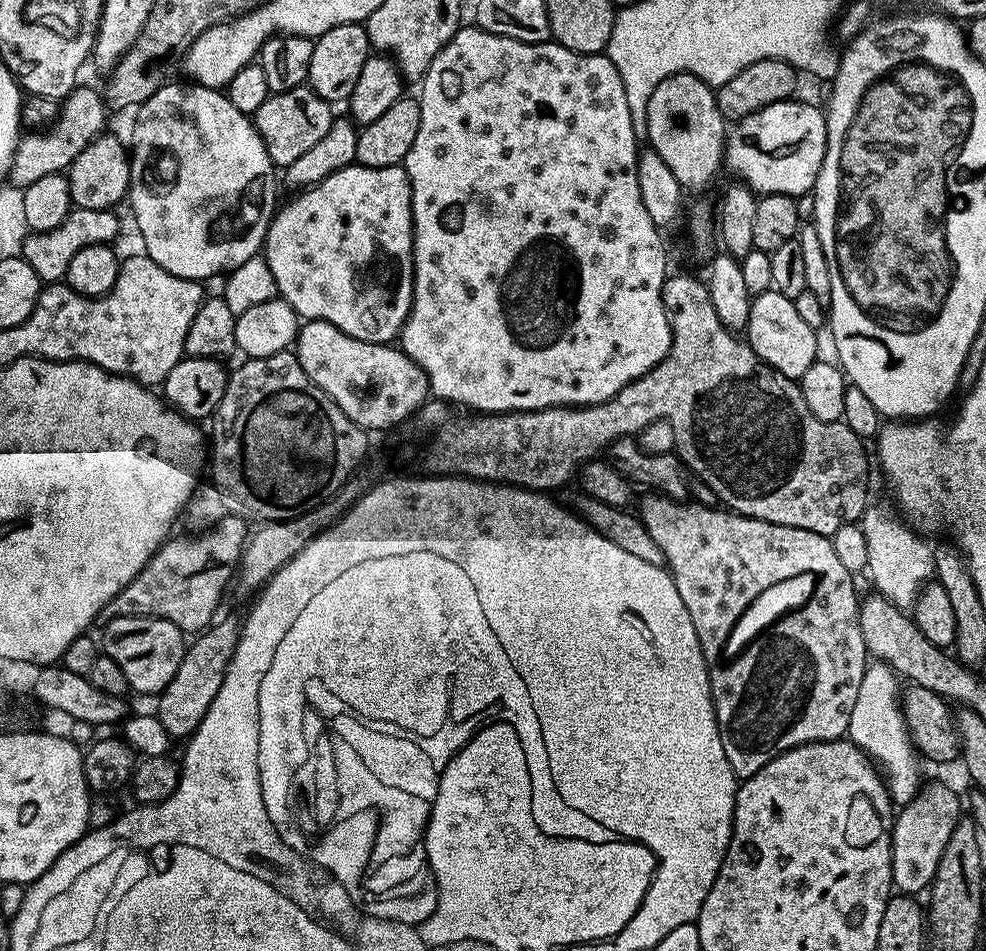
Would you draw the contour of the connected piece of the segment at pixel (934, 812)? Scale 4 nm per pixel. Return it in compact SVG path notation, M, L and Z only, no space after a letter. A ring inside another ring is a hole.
M925 783L910 803L895 813L892 821L892 883L900 894L920 894L931 889L942 850L962 818L962 800L948 784Z

